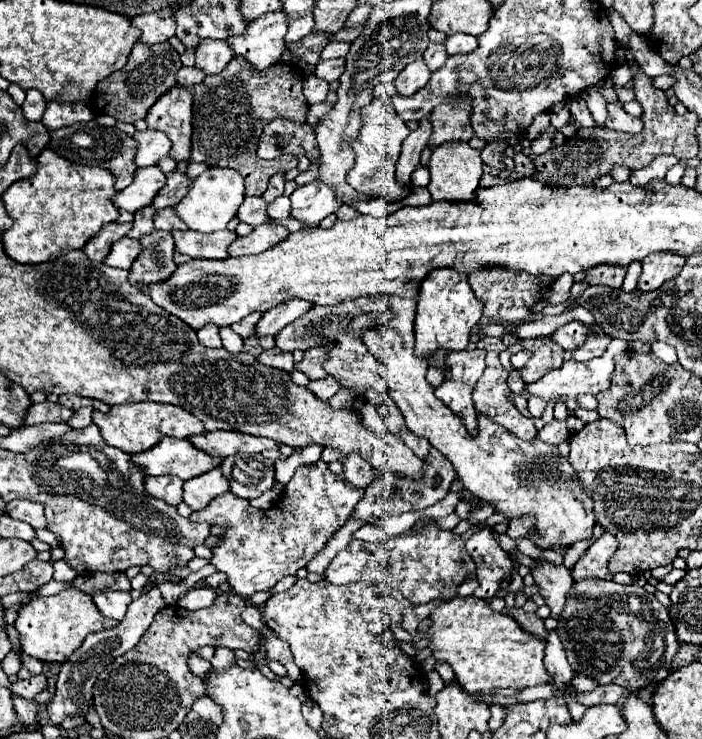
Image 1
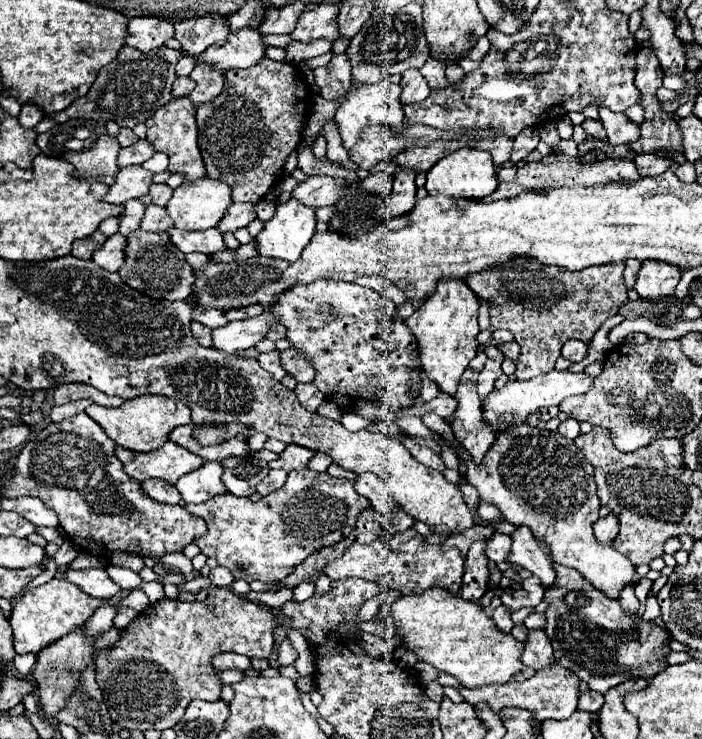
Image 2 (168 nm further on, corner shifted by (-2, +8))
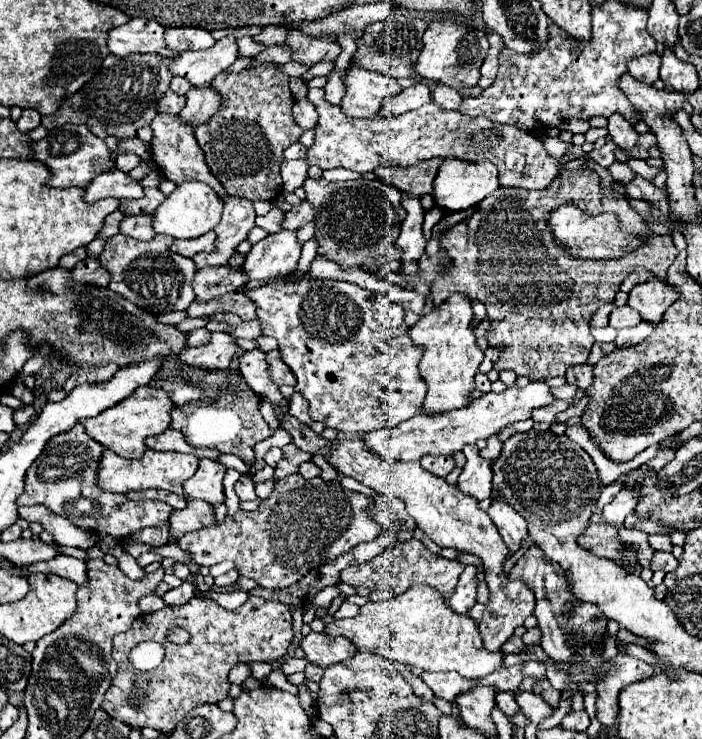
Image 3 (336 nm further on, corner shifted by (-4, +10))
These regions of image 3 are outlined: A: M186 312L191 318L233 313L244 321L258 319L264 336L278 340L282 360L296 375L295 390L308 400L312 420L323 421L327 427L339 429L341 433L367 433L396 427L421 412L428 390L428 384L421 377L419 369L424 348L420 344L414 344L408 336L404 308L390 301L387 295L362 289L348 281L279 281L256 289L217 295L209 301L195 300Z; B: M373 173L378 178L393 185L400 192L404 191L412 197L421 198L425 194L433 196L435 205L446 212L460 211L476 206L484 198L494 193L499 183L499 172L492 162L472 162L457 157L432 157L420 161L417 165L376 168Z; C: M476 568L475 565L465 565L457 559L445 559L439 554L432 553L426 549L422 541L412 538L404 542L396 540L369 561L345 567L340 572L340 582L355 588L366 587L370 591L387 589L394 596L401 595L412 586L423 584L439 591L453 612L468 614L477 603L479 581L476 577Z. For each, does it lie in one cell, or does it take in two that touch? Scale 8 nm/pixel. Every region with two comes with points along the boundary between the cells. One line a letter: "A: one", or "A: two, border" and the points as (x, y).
A: two, border (244, 291), (256, 306), (257, 318)
B: two, border (444, 158), (433, 178), (431, 194)
C: two, border (466, 565), (459, 574), (453, 593), (446, 599)

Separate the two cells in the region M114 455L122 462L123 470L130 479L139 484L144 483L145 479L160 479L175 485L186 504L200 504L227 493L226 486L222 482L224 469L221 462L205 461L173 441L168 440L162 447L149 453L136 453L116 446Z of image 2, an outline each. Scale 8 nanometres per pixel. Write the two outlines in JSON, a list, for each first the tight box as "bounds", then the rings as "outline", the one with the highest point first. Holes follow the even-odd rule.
[{"bounds":[114,441,205,485],"outline":[[[166,441],[159,449],[149,453],[136,453],[116,446],[114,455],[122,462],[124,472],[136,483],[144,483],[145,479],[160,479],[170,485],[186,473],[190,473],[204,465],[205,459],[194,455],[173,441]]]},{"bounds":[175,461,227,504],"outline":[[[205,461],[202,467],[179,477],[175,486],[186,504],[200,504],[227,493],[222,474],[221,462]]]}]

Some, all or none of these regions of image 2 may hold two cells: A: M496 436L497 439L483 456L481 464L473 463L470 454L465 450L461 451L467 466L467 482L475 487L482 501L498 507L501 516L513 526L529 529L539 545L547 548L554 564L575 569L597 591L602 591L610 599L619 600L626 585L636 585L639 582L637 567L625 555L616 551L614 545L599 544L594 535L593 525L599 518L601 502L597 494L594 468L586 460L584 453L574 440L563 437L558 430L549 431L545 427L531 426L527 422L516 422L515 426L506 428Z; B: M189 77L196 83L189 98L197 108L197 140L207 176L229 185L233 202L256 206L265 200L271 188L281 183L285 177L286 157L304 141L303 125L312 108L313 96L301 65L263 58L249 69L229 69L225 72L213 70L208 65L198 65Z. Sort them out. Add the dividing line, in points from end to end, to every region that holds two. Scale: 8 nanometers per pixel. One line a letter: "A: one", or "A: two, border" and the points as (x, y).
A: one
B: two, border (224, 72), (224, 82), (221, 91), (209, 101), (196, 107)

